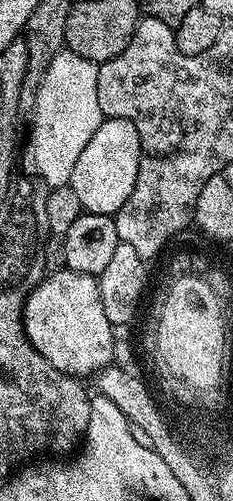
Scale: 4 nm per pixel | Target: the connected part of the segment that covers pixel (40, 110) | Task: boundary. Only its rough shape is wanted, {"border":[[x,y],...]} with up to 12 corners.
{"border":[[66,48],[43,72],[29,154],[68,186],[103,120],[98,63]]}

